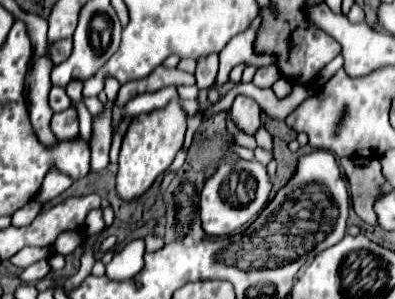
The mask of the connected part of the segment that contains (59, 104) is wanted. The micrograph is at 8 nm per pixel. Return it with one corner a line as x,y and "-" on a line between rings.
52,87
50,97
48,97
48,105
54,113
60,113
60,111
66,111
70,107
70,99
62,87

